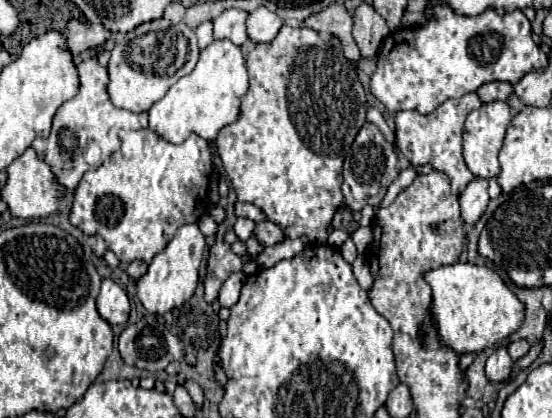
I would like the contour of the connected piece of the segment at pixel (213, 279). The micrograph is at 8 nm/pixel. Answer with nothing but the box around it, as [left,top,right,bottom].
[204,242,252,302]

